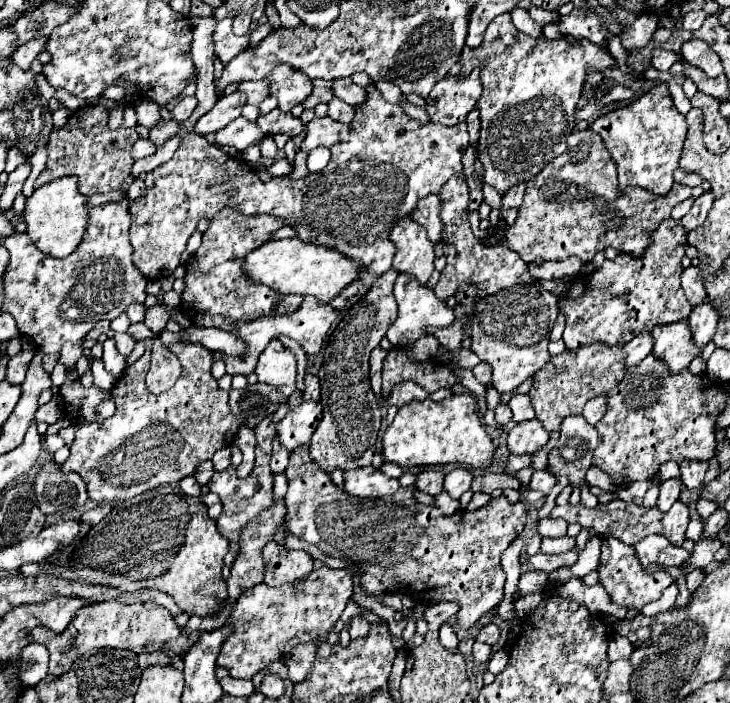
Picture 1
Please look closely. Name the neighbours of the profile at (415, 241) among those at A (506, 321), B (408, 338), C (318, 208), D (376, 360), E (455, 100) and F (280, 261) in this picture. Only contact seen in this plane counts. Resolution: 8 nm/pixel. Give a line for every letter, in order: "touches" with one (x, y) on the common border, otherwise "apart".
A: apart
B: touches (413, 276)
C: touches (391, 239)
D: apart
E: apart
F: apart

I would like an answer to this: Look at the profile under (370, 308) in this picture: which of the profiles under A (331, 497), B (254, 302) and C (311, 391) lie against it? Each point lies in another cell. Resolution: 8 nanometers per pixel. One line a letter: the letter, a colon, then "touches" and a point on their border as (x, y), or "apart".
A: touches (315, 461)
B: apart
C: touches (320, 386)

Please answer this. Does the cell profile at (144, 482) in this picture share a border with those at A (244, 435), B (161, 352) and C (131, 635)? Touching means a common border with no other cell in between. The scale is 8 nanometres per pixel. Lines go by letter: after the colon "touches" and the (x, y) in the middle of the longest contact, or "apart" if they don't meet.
A: touches (235, 433)
B: touches (179, 375)
C: apart

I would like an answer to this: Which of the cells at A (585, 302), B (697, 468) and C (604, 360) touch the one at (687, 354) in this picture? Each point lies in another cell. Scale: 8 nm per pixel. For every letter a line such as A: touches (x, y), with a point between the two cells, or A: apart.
A: touches (668, 324)
B: apart
C: apart

